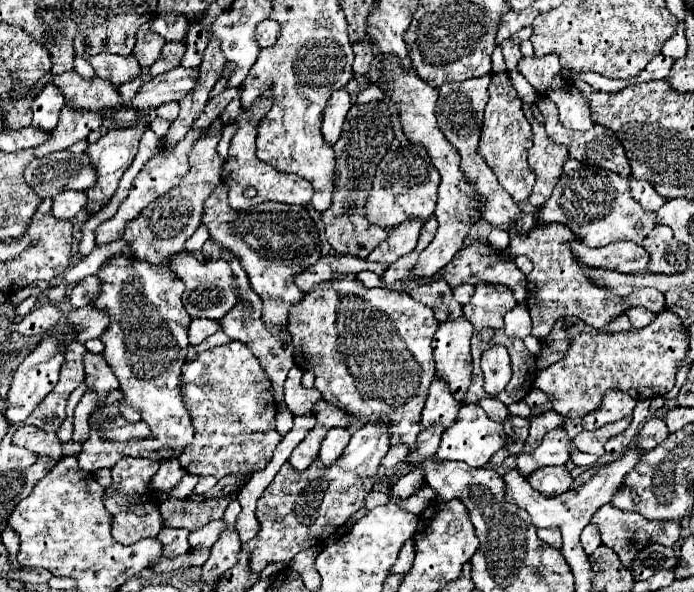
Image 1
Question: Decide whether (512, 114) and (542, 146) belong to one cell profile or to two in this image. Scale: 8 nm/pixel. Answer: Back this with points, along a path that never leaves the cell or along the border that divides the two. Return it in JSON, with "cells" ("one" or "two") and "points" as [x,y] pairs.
{"cells":"two","points":[[524,104],[522,109],[532,128],[532,146],[528,151],[528,163],[533,169],[536,178],[528,200]]}

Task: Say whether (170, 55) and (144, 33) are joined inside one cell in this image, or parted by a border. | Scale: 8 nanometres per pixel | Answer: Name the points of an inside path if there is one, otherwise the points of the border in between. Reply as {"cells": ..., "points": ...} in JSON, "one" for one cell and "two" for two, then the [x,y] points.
{"cells":"two","points":[[149,68],[158,59],[160,59],[162,47],[165,45],[166,41]]}

